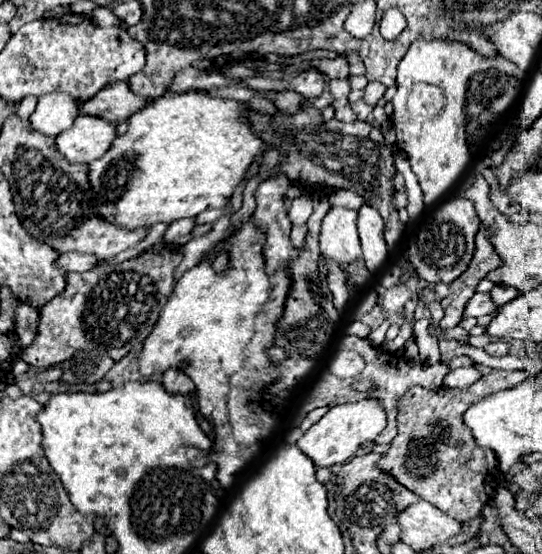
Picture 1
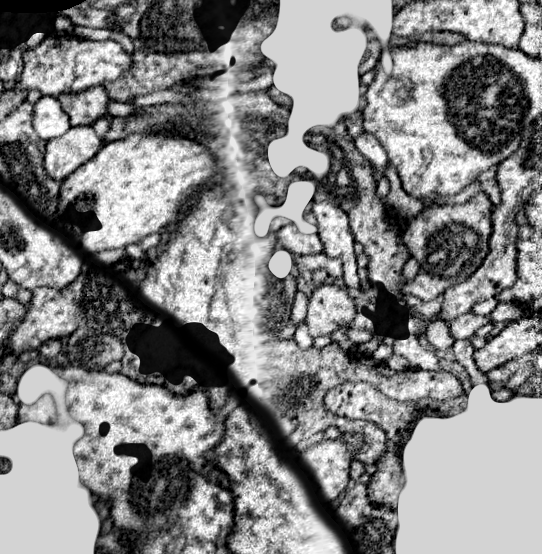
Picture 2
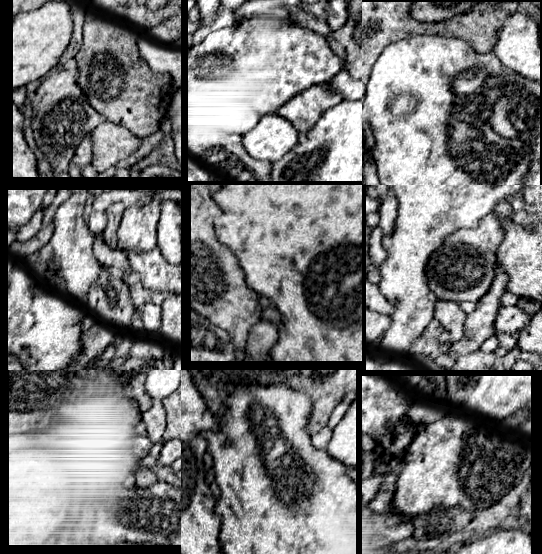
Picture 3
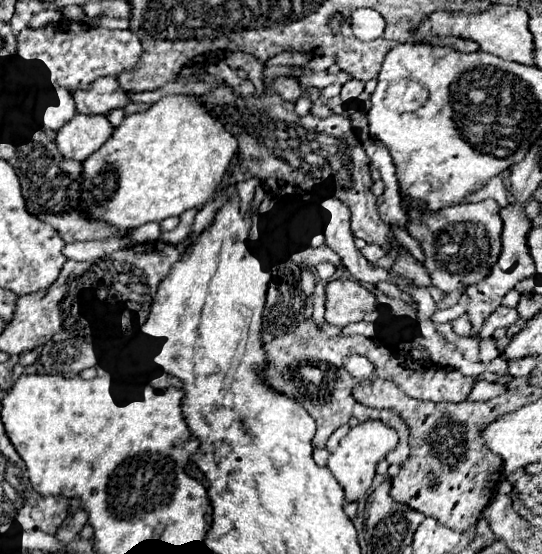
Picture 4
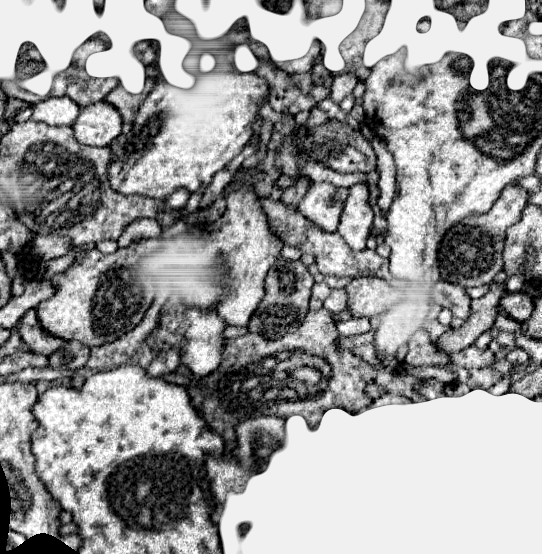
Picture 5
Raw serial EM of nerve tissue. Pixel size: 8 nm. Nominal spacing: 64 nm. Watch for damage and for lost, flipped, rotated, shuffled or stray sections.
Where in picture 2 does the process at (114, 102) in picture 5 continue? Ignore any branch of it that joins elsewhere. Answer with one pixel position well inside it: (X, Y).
(84, 108)

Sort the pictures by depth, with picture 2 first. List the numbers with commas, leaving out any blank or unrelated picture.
2, 4, 1, 3, 5

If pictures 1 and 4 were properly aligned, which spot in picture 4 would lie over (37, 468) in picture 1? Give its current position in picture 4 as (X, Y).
(6, 458)

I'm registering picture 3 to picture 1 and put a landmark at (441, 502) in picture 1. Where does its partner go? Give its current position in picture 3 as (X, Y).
(117, 121)

